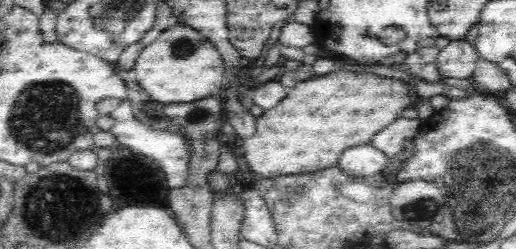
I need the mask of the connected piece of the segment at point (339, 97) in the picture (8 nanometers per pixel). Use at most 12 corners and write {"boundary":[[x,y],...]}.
{"boundary":[[347,72],[296,84],[239,146],[261,179],[335,167],[414,107]]}

